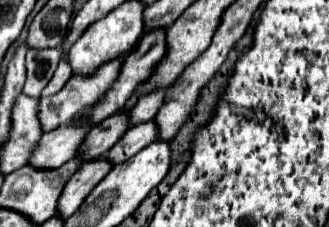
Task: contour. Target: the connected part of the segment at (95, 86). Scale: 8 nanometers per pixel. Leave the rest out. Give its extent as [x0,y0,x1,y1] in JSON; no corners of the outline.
[39,51,129,131]

